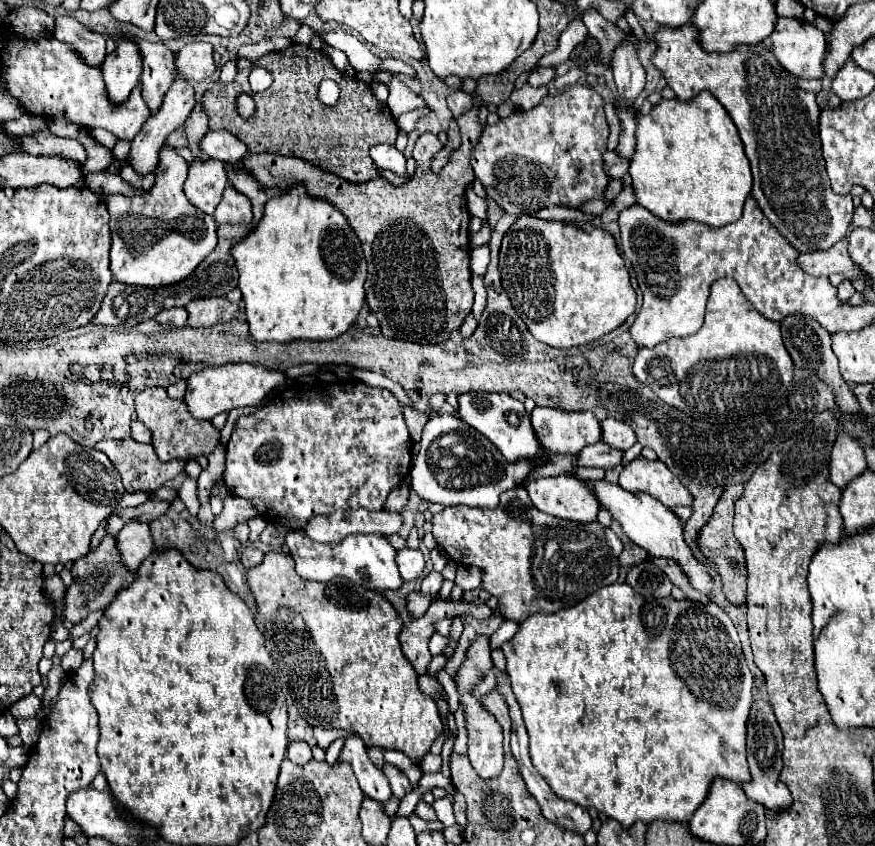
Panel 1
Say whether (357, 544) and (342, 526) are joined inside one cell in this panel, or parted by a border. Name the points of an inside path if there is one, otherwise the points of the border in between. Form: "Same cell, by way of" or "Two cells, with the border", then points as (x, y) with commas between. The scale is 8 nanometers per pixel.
Two cells, with the border (304, 530), (304, 534), (307, 534), (311, 541), (321, 543), (339, 543), (339, 541), (343, 541), (343, 539), (354, 534), (388, 536)

